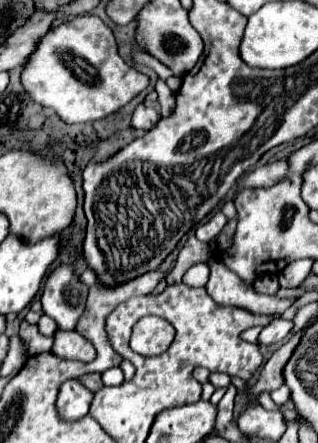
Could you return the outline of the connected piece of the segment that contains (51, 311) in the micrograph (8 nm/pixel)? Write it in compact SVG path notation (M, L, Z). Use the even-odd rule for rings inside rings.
M71 263L53 267L45 279L41 303L45 315L57 321L59 329L73 329L85 309L89 287L79 279Z

